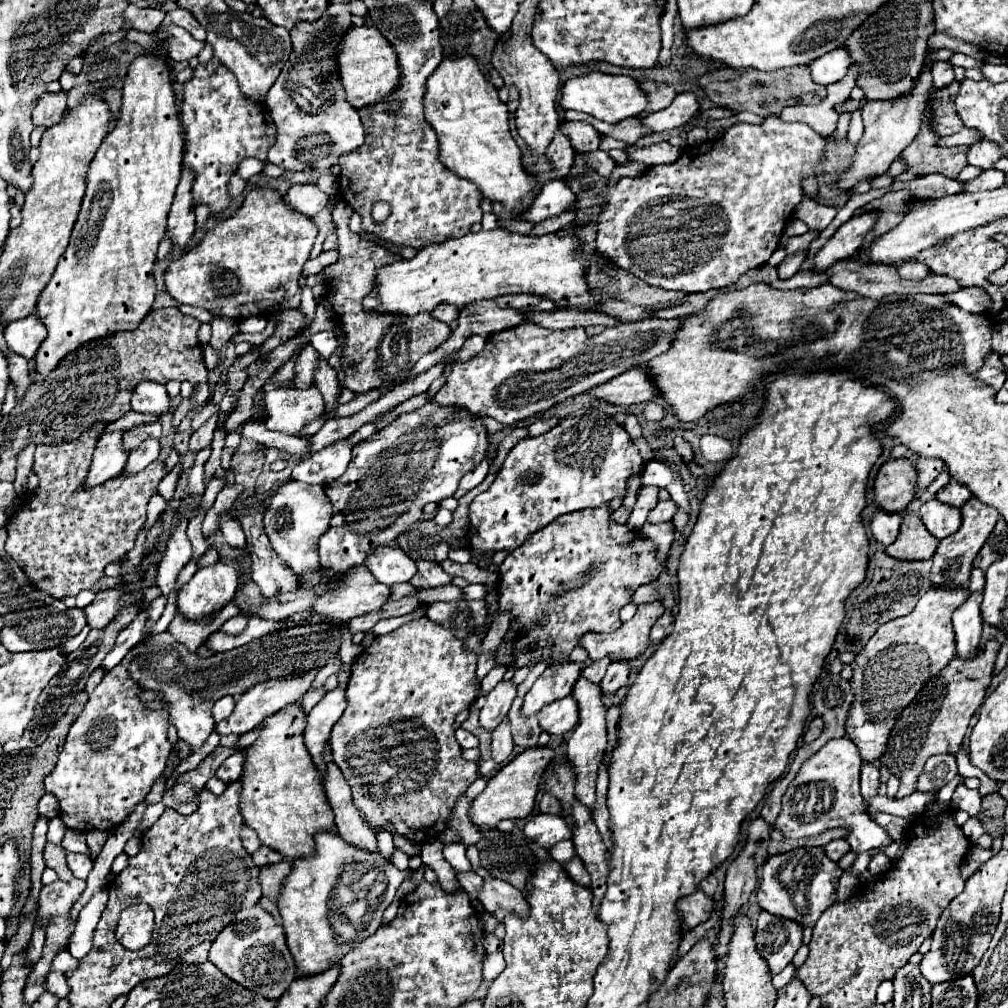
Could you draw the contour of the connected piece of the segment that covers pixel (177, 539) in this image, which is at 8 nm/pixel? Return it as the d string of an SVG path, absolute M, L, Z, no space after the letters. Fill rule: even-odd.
M185 518L175 521L176 527L171 531L163 561L159 563L159 573L157 573L157 587L161 589L163 597L169 597L175 575L185 567L185 563L191 559L191 543L186 535L188 520Z

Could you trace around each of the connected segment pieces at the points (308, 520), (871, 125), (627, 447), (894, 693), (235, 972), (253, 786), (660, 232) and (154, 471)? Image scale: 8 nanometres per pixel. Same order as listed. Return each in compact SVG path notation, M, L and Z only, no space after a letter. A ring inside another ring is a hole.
M287 481L271 497L267 497L263 525L269 537L271 549L295 573L299 581L305 577L305 571L315 573L319 569L317 541L329 529L329 521L331 521L331 501L327 501L325 489L321 485Z
M925 63L923 73L915 89L909 95L895 99L895 101L867 101L867 105L861 109L865 133L861 137L861 143L857 145L849 171L839 177L841 189L851 191L855 183L883 175L889 169L889 165L899 157L899 153L915 139L919 125L921 125L921 113L927 105L927 97L931 95L931 91L933 91L933 85L931 85L931 75L929 75L929 63Z
M583 415L583 417L565 417L551 431L521 439L507 455L503 467L499 469L495 481L487 491L479 493L469 505L469 533L467 545L469 551L477 555L493 555L497 551L511 553L519 547L531 533L551 523L555 517L571 511L581 511L585 507L599 507L615 497L627 495L627 479L643 469L643 457L637 445L631 441L629 433L611 417L611 415ZM529 475L535 475L533 481L527 481Z
M933 585L909 615L879 625L867 645L855 655L855 661L851 663L853 677L849 681L855 701L851 705L851 713L847 715L845 731L859 747L865 763L881 759L899 713L903 713L903 709L915 699L915 693L919 693L925 681L935 677L939 669L955 657L951 617L969 595L971 591L967 587L935 589Z
M261 905L243 909L235 915L235 919L213 941L209 949L209 961L235 983L261 997L269 997L271 1001L277 1001L297 977L293 957L285 943L283 927L277 925Z
M289 705L281 709L279 713L267 717L263 721L263 731L259 739L247 747L245 755L245 767L243 767L243 795L239 801L241 815L245 819L245 825L249 825L253 831L257 831L257 837L261 845L275 849L285 859L295 861L303 859L315 853L315 833L317 831L331 831L333 829L333 809L323 793L323 779L319 771L315 769L305 745L303 745L303 729L305 729L305 713L299 705Z
M767 115L761 125L751 125L751 123L735 123L731 125L723 137L715 143L705 141L701 145L693 145L683 149L681 157L673 163L663 163L663 165L653 165L639 177L621 177L615 185L605 185L601 187L597 205L597 249L607 255L611 261L615 261L621 269L633 273L635 277L643 279L645 283L661 289L673 289L673 291L685 291L685 293L695 293L695 291L709 291L709 289L723 289L731 283L735 283L741 275L745 275L749 269L755 269L771 257L771 253L779 247L779 239L783 235L783 229L793 215L793 209L803 201L803 179L809 175L815 175L817 167L825 163L825 137L815 133L809 125L805 123L791 123L783 121L779 115Z
M97 421L91 429L87 429L77 441L61 443L61 445L37 445L33 471L39 477L39 489L35 493L21 495L15 505L17 513L7 523L7 541L5 551L23 567L29 581L33 581L39 589L49 593L55 599L63 599L65 595L77 595L83 589L91 589L93 583L103 577L103 569L107 563L123 559L135 545L135 533L145 523L147 503L153 493L157 493L159 481L167 475L165 463L151 463L141 473L131 477L115 477L99 487L83 489L83 479L87 475L91 455L95 443L99 439L99 431L107 423Z

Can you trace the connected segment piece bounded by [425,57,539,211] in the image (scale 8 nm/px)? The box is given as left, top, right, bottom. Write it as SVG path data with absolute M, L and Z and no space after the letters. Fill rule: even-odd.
M461 57L461 59L443 59L439 67L431 73L427 79L427 93L425 93L425 117L431 123L431 127L437 133L439 149L441 149L441 161L447 169L451 169L455 175L473 181L481 195L489 201L497 201L511 211L521 209L523 197L529 195L535 187L539 177L529 175L523 167L523 151L515 143L513 135L509 133L509 113L507 105L501 103L497 89L483 77L483 73L477 67L477 61L473 57Z

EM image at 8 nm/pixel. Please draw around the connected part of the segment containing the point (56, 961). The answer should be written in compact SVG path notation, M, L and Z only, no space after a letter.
M63 947L59 953L55 953L53 961L51 961L51 969L53 971L61 971L61 973L67 973L67 971L73 971L77 967L77 959L73 959L67 951L67 947Z

